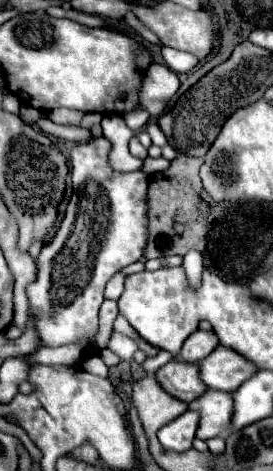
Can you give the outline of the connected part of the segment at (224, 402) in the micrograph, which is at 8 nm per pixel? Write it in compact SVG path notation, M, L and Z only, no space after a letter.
M205 391L199 399L189 403L189 409L195 409L201 413L201 423L197 429L199 439L211 439L211 437L227 437L231 433L231 401L233 393L223 391Z

